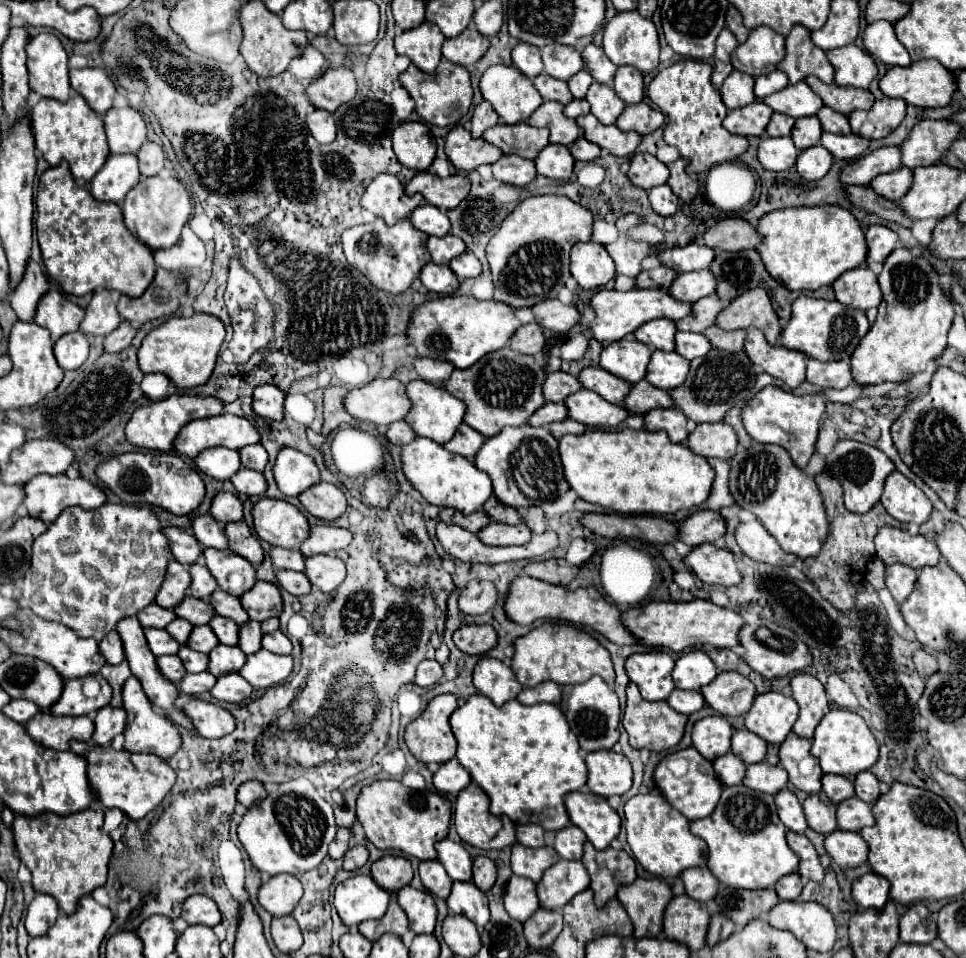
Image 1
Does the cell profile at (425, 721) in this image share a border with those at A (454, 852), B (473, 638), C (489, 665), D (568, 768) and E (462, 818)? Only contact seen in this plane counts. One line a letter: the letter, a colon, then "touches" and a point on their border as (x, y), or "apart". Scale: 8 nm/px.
A: apart
B: apart
C: apart
D: touches (452, 730)
E: apart

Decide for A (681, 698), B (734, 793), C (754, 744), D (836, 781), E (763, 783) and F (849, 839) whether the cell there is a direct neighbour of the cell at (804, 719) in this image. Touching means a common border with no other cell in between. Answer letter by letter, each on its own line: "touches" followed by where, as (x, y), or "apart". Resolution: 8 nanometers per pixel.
A: apart
B: apart
C: apart
D: apart
E: apart
F: apart

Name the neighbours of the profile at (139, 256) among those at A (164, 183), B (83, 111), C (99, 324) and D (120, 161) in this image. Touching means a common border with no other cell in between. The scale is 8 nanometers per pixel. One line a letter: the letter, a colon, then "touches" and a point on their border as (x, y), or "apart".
A: touches (132, 233)
B: touches (70, 170)
C: touches (102, 288)
D: touches (102, 201)

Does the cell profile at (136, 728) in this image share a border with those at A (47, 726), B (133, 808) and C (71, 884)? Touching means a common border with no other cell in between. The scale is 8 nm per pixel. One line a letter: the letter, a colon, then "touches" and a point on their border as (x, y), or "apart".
A: apart
B: touches (146, 753)
C: apart

